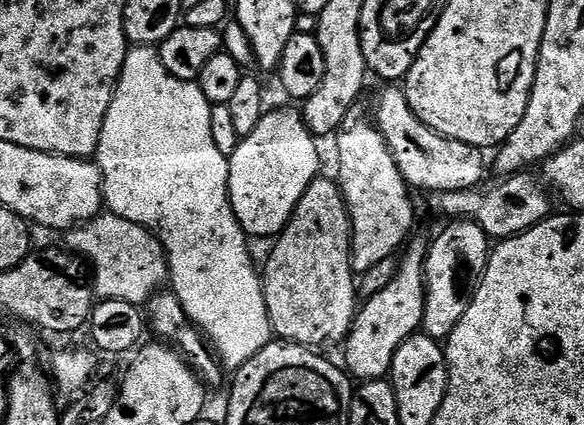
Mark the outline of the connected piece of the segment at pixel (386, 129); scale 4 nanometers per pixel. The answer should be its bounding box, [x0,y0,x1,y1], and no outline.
[374,84,485,194]

